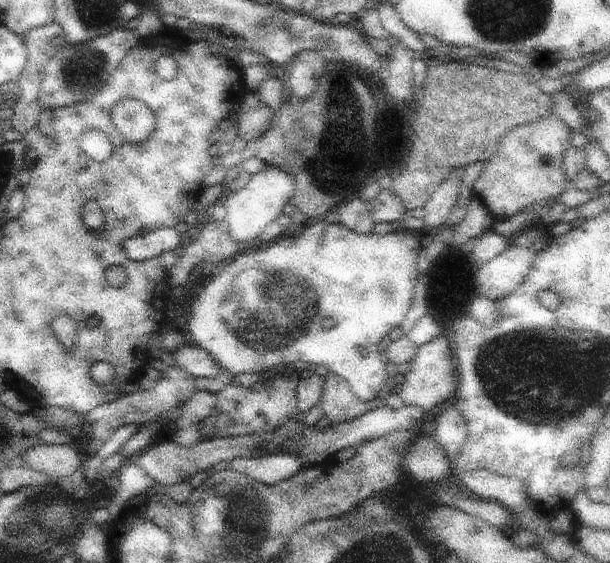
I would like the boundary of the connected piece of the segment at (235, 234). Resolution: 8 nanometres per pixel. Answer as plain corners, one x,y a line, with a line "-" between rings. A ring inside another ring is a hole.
265,165
263,171
247,177
245,181
241,181
239,185
233,187
233,191
227,197
227,201
223,203
219,215
229,223
229,233
235,241
241,241
241,243
255,241
267,225
271,225
273,221
277,221
281,217
283,207
287,203
291,203
295,189
297,189
297,181
291,173
287,173
285,169
275,167
275,165

